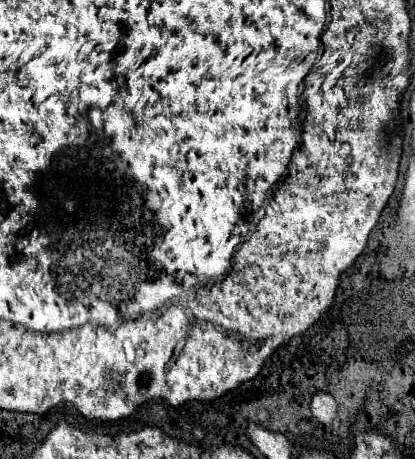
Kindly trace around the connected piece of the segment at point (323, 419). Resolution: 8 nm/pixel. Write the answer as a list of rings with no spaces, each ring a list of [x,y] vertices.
[[[318,392],[312,402],[310,402],[310,410],[314,414],[314,418],[324,426],[324,428],[332,428],[334,426],[334,418],[338,414],[338,404],[330,394]]]

